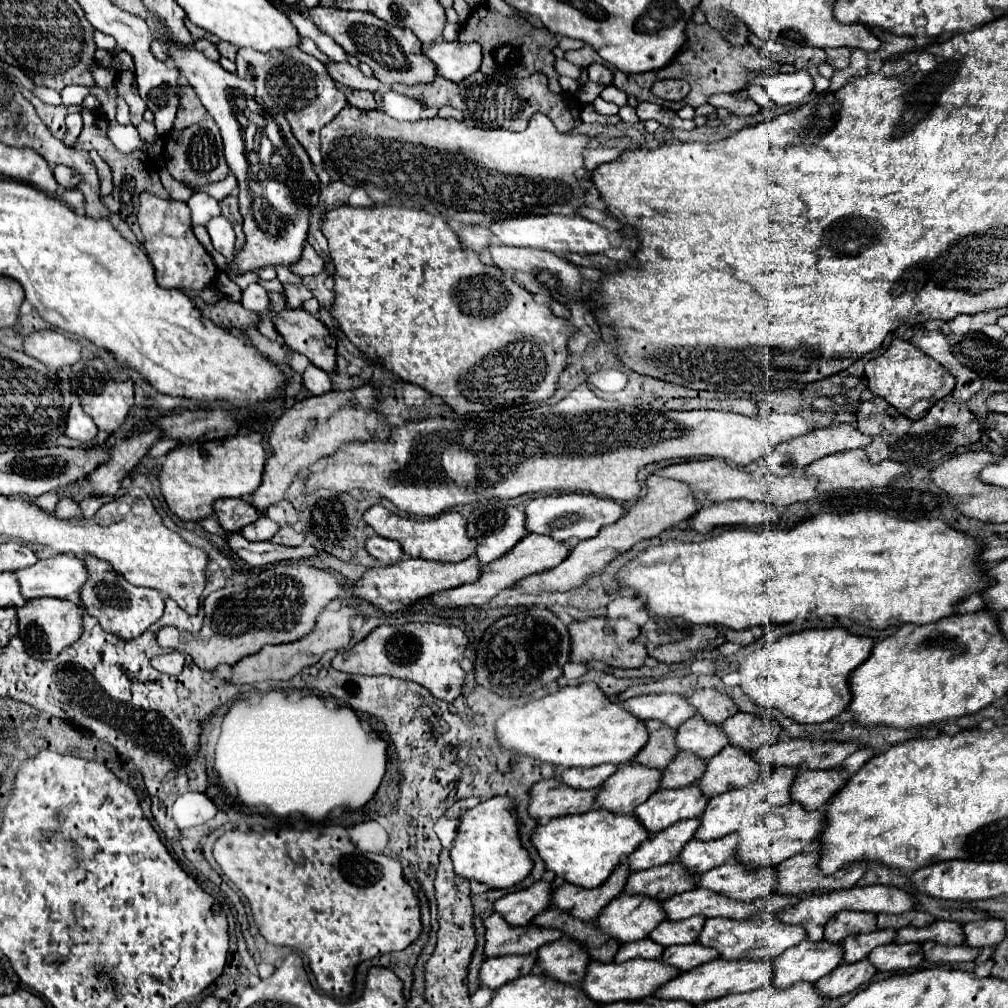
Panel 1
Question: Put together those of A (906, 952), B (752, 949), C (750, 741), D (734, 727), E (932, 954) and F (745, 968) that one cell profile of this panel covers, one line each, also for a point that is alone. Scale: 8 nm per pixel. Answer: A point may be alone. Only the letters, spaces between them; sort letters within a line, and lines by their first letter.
A
B
C D
E
F

